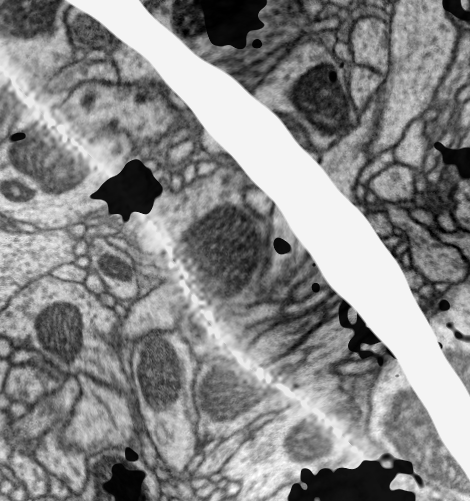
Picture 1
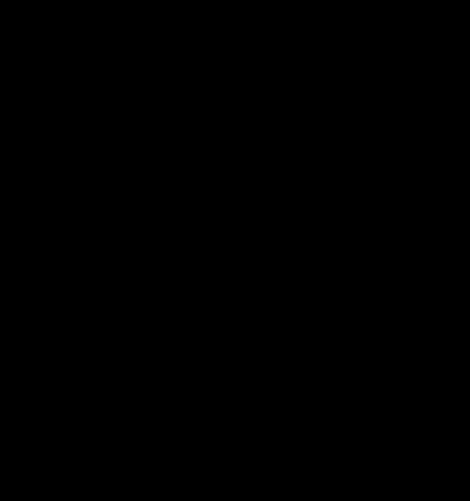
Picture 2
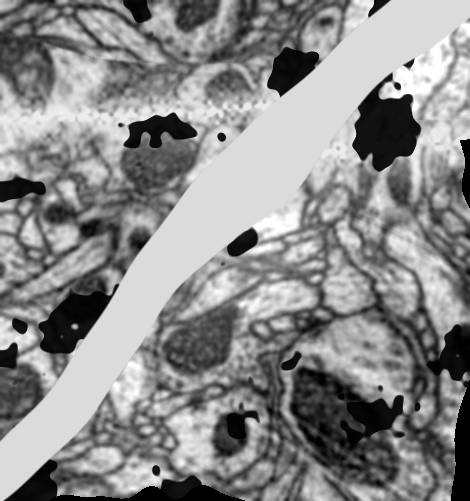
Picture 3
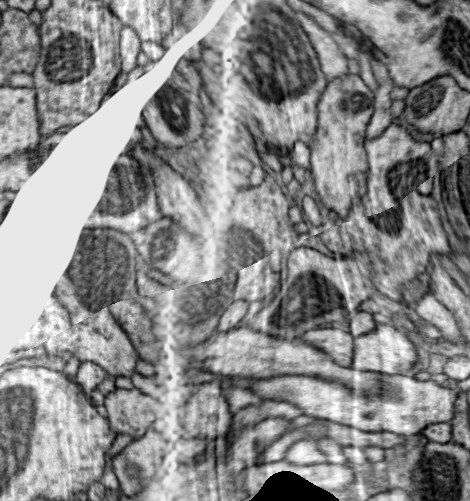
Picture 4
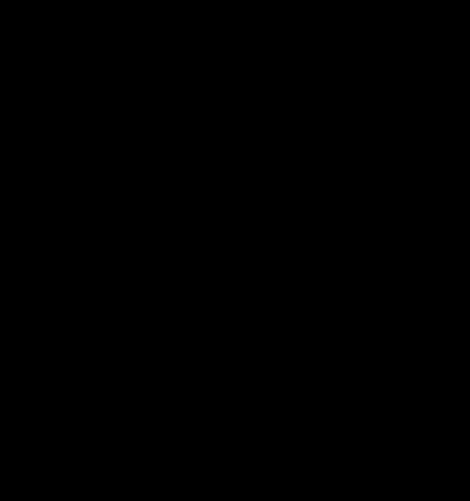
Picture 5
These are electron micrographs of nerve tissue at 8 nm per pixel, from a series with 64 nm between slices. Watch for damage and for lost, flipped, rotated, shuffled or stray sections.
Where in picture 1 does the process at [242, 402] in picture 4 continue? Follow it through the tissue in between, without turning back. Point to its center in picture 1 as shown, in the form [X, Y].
[386, 158]

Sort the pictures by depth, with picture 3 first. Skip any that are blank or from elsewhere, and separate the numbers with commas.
3, 1, 4

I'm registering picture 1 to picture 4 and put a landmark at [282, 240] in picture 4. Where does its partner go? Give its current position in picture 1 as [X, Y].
[202, 198]

